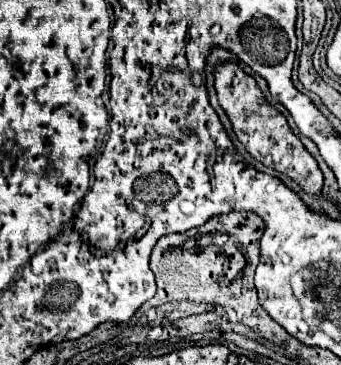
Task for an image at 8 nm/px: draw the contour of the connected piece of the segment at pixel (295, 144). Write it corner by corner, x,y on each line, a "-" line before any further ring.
233,62
217,64
213,70
213,76
215,76
215,90
219,96
219,104
227,112
237,138
249,150
249,154
255,160
259,160
261,164
293,178
299,186
303,186
305,192
317,194
323,188
323,174
321,174
315,158
307,152
307,148
301,144
301,140
293,134
285,116
277,114
277,110
267,104
255,78
245,74

